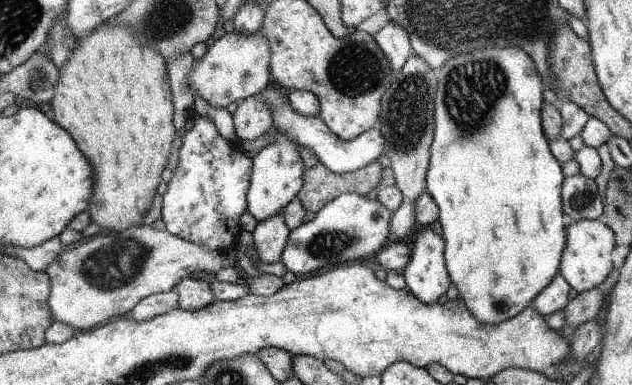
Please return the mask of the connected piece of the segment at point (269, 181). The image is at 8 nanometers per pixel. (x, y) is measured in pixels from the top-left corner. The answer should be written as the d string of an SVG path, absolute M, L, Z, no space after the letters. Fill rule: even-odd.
M273 131L276 133L275 138L257 155L253 157L253 175L252 175L252 187L249 187L248 200L249 200L249 213L259 221L265 221L277 213L282 214L283 211L288 207L288 203L296 197L297 194L304 187L304 173L305 165L304 160L301 159L302 146L293 143L291 139L287 139L285 135L281 135L279 131Z

